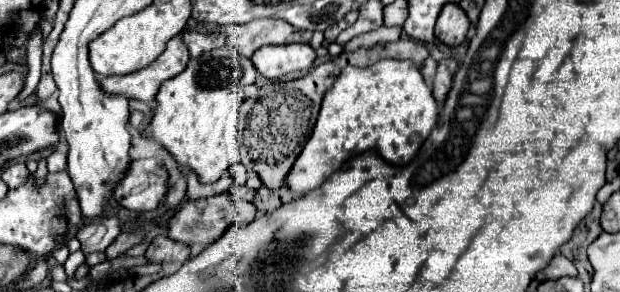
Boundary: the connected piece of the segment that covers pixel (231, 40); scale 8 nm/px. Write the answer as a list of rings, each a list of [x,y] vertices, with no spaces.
[[[195,19],[187,21],[187,27],[205,27],[213,33],[223,33],[227,37],[227,47],[239,55],[251,57],[263,45],[285,45],[285,43],[309,43],[311,31],[299,31],[281,19],[253,19],[243,25],[215,25],[215,23],[197,23]]]

